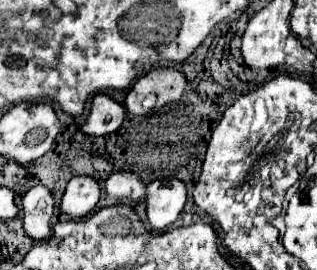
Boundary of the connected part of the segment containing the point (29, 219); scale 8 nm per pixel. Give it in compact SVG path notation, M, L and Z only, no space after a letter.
M34 186L22 196L22 214L24 214L24 232L42 240L50 234L50 216L54 210L54 196L46 186Z

